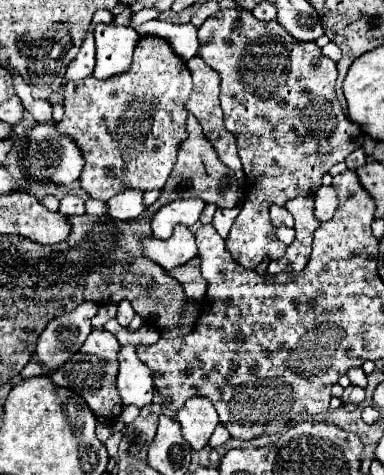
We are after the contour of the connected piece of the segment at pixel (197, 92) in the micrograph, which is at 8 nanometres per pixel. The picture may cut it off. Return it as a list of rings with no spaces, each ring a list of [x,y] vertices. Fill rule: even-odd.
[[[192,57],[188,63],[188,69],[192,73],[192,79],[194,79],[194,89],[190,93],[190,99],[186,101],[186,111],[190,111],[198,123],[202,125],[204,129],[204,135],[206,139],[212,143],[212,147],[216,149],[218,157],[236,173],[238,181],[244,183],[244,173],[242,173],[242,163],[240,163],[240,157],[238,157],[238,147],[236,147],[236,139],[230,131],[226,131],[224,127],[224,121],[222,121],[222,109],[220,109],[220,77],[214,69],[210,69],[200,57]]]

